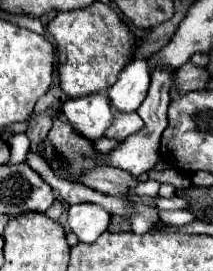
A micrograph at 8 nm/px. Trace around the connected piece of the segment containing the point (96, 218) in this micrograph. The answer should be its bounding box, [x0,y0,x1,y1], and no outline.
[68,203,110,243]

